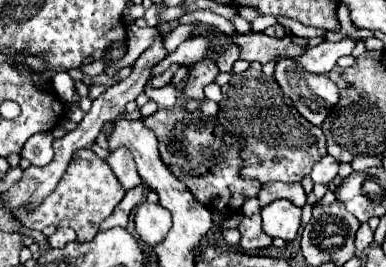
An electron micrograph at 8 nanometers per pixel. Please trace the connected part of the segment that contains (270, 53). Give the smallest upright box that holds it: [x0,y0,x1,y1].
[230,32,306,64]

